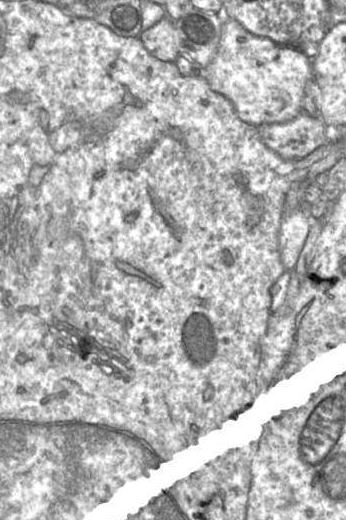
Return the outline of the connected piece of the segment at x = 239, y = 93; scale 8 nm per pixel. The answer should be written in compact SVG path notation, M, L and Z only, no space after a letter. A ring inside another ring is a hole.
M225 18L217 54L204 68L203 77L214 91L231 101L237 115L244 122L255 127L265 123L284 123L302 113L305 87L313 79L312 59L297 49L256 36L236 20Z

